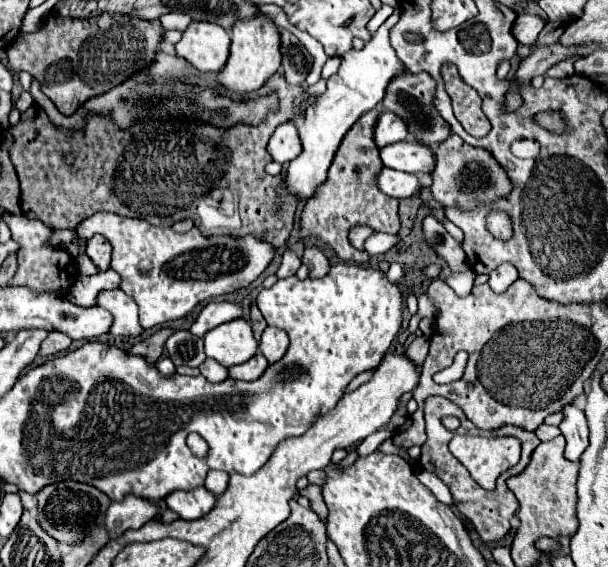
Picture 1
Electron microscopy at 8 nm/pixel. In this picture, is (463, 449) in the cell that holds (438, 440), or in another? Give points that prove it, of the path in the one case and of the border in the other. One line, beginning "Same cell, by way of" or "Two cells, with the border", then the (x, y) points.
Two cells, with the border (452, 437), (449, 442), (450, 453), (466, 467), (474, 481), (477, 481), (485, 490), (495, 489), (499, 476), (515, 466)

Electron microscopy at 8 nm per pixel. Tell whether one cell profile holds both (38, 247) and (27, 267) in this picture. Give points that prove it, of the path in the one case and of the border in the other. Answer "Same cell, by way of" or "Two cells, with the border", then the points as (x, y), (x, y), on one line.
Same cell, by way of (31, 257)

